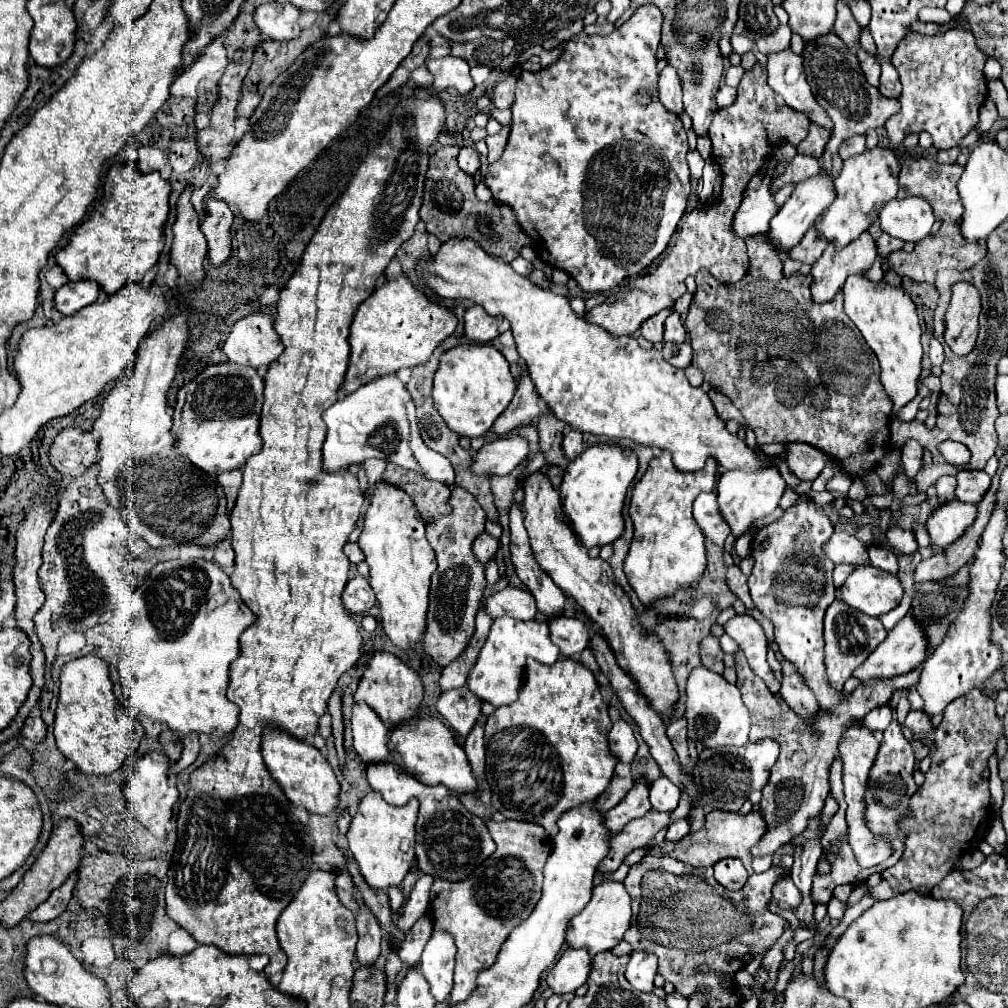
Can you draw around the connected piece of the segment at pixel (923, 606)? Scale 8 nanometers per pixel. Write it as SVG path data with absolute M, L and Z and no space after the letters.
M966 564L958 572L954 572L952 576L948 576L944 580L922 582L918 586L918 590L912 594L910 614L916 618L916 622L922 626L922 630L926 634L926 642L930 644L928 654L932 654L934 648L946 638L946 632L948 632L950 624L954 622L954 618L962 610L962 604L968 598L968 582L970 582L970 566Z

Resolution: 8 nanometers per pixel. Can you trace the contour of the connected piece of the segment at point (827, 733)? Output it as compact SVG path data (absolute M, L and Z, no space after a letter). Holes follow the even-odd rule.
M736 650L734 658L736 658L736 686L752 716L750 740L758 742L762 738L772 738L780 744L780 756L770 772L770 780L764 786L762 800L760 800L760 810L768 824L768 830L760 838L760 842L752 848L752 856L766 856L766 854L774 854L780 846L790 842L790 838L794 838L794 834L802 832L802 826L806 826L806 818L810 818L810 814L822 812L824 800L830 792L830 784L828 784L830 764L836 758L836 748L838 748L838 738L842 736L842 726L846 726L846 722L850 722L850 716L854 720L864 718L864 714L868 710L878 708L884 702L888 702L890 694L902 692L902 690L912 690L920 680L922 664L916 666L912 672L894 676L890 680L874 678L874 682L860 684L852 694L846 694L842 706L838 706L838 714L834 714L832 720L826 718L826 714L822 714L822 712L818 714L818 730L822 730L822 738L814 738L814 734L810 734L810 730L806 730L806 726L802 726L802 722L798 722L798 716L790 710L790 706L786 706L786 702L782 702L780 696L774 696L764 686L764 682L750 670L750 666L746 666L746 658L744 658L742 650ZM856 704L860 704L860 712L856 710L856 714L852 714L852 706L856 706Z

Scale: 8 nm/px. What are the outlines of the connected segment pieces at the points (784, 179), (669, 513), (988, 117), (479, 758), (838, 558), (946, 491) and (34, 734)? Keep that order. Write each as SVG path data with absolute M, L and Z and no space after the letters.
M796 154L794 160L790 162L790 166L786 168L786 172L772 182L772 192L782 188L784 184L798 184L802 178L814 176L816 170L820 170L820 162L816 158L804 156L804 154Z
M662 450L660 456L650 460L648 470L634 486L630 502L634 538L624 562L624 572L644 606L650 606L662 596L672 596L682 586L698 584L706 566L706 554L704 534L692 518L692 502L700 492L714 490L716 466L714 458L708 458L702 470L682 474L672 464L670 452Z
M986 98L986 102L980 108L980 120L976 124L976 130L982 132L982 134L986 134L992 128L992 124L996 122L996 118L998 118L996 106L994 106L994 102L990 98Z
M474 724L470 734L466 736L464 750L472 764L474 776L478 778L478 782L482 782L482 774L484 774L484 728L482 724Z
M834 532L826 544L826 554L830 554L830 560L834 564L850 564L850 566L870 564L866 546L848 532Z
M942 476L942 478L938 478L938 482L936 482L936 492L938 492L938 496L952 498L952 496L954 496L954 482L956 482L954 476Z
M40 716L26 718L24 728L22 728L22 736L28 738L30 742L34 742L34 744L42 742L46 738L46 724L44 724L44 720Z

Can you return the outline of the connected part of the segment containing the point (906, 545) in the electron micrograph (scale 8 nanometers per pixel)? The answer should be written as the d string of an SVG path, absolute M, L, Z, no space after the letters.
M892 526L888 530L888 544L892 544L894 548L902 550L904 554L914 554L916 548L918 548L918 542L914 538L914 530L902 530L902 528L896 528Z

